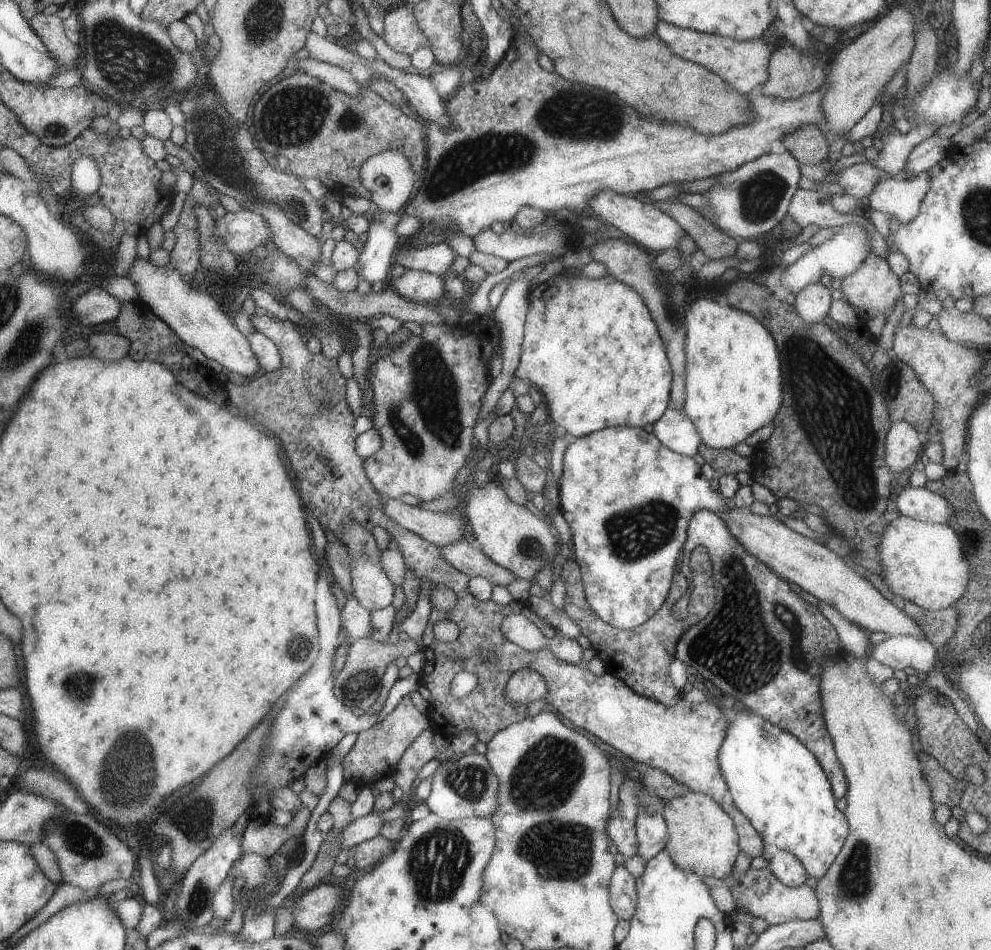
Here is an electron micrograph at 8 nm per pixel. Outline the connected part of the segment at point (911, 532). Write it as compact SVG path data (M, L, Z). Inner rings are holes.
M900 516L892 523L887 524L879 542L878 552L879 558L884 564L883 582L895 594L896 598L899 601L911 600L929 612L954 606L955 602L964 594L970 580L970 562L964 556L962 542L958 540L956 532L948 524L941 525Z

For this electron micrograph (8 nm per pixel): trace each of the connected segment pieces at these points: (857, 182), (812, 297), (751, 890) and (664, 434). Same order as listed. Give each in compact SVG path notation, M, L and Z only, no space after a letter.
M853 163L852 166L840 172L834 183L844 188L846 194L854 196L856 199L869 197L871 192L883 179L890 178L886 170L882 170L871 163Z
M814 281L810 283L808 286L802 287L796 294L795 298L795 309L797 313L801 315L806 322L812 323L820 323L826 318L828 314L828 309L830 305L833 303L830 295L832 294L832 289L822 285L822 283L818 281Z
M734 867L732 873L725 878L724 882L729 886L729 891L733 894L735 902L747 909L748 913L751 913L755 918L763 918L769 925L779 925L786 921L794 919L818 919L821 912L820 897L816 893L816 890L810 887L810 882L800 885L799 887L786 886L778 877L768 869L748 869L741 875L734 874Z
M670 408L653 425L654 434L657 434L660 442L670 450L674 450L678 454L686 454L689 457L693 457L698 452L698 445L702 443L699 432L684 412Z

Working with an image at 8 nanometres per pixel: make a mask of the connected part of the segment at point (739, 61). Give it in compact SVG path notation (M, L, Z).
M662 20L657 22L658 36L680 58L698 63L708 70L721 75L738 92L747 95L752 88L769 80L769 60L772 56L772 46L764 36L752 41L738 41L730 37L701 33L697 30L686 30Z

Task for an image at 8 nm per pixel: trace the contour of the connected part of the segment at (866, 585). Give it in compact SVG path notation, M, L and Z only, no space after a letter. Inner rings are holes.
M734 505L729 511L718 515L725 520L733 536L746 547L751 555L760 559L786 581L798 584L801 590L809 592L818 600L831 604L844 618L856 623L868 634L886 632L891 636L926 637L922 626L908 617L900 604L894 604L884 598L868 579L858 574L859 570L847 566L844 559L828 549L826 545L792 531L784 525L784 522L776 520L771 515L757 515Z

